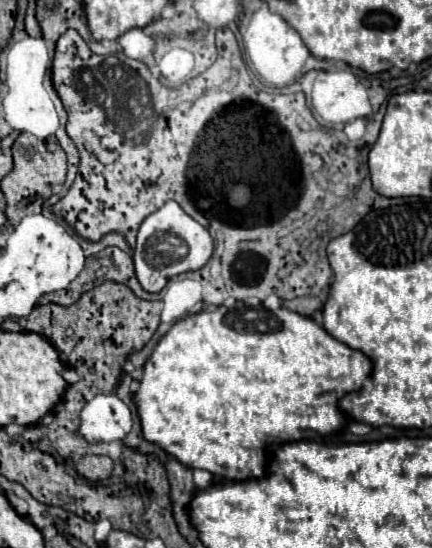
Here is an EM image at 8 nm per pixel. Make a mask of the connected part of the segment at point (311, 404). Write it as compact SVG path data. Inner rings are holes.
M237 302L235 306L219 306L215 312L199 312L193 316L185 316L179 322L173 324L173 328L159 340L155 346L151 358L147 360L143 368L143 378L139 382L139 390L135 392L135 404L137 412L141 412L141 426L143 426L143 436L149 442L159 444L165 452L173 454L179 462L183 462L189 468L201 468L211 472L213 476L221 476L225 480L251 480L261 478L267 474L267 448L273 448L277 444L287 444L287 442L297 442L297 440L313 440L315 434L325 436L329 434L329 426L333 432L339 432L347 424L347 414L339 408L339 402L343 400L345 392L353 394L357 392L373 372L373 362L369 356L365 356L359 350L349 348L347 344L335 340L323 326L315 324L311 318L301 316L297 312L291 312L287 308L277 308L277 310L267 310L263 304L249 308L243 302Z

